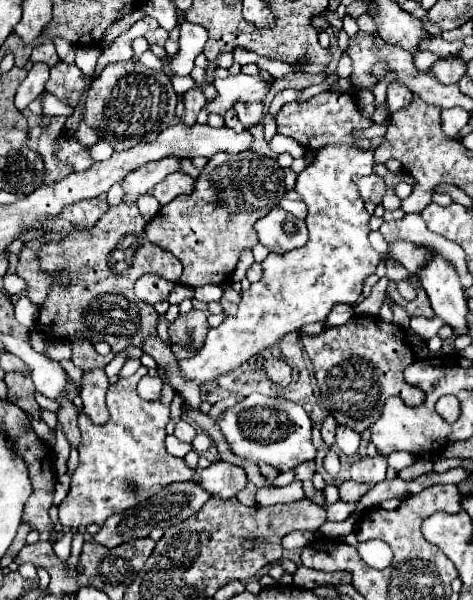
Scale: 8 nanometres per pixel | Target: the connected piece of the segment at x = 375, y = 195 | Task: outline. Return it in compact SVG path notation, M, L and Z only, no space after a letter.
M372 174L372 176L354 176L354 184L358 186L358 190L360 190L364 200L370 200L374 204L382 202L382 196L386 192L386 184L384 184L382 176L378 176L378 174Z

